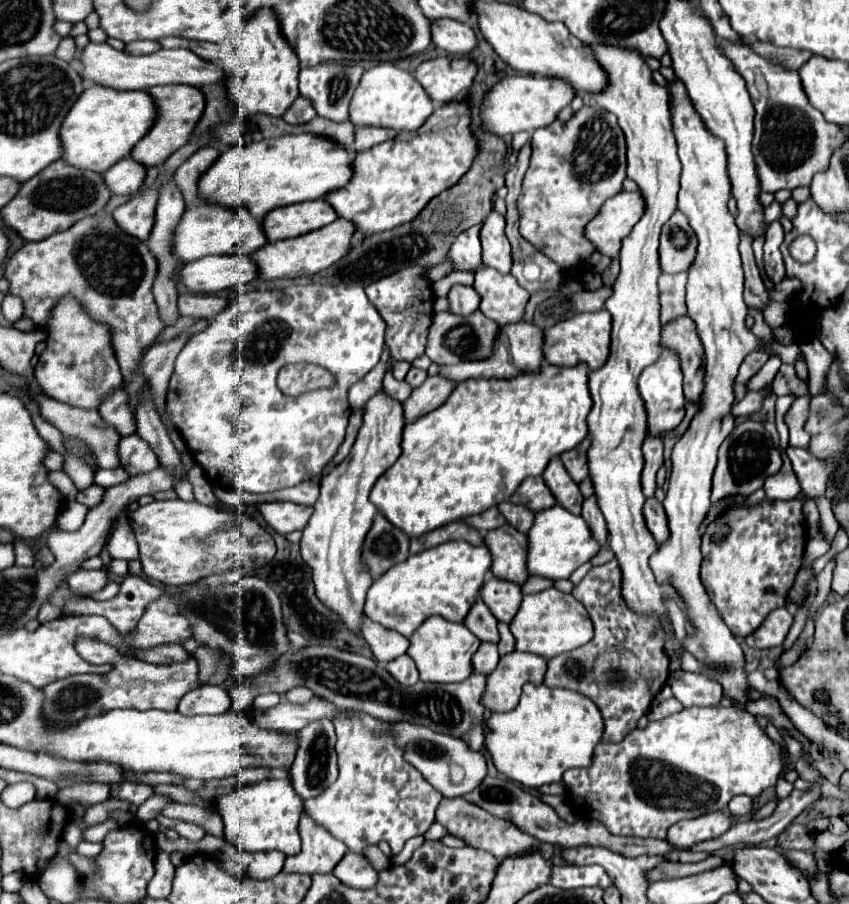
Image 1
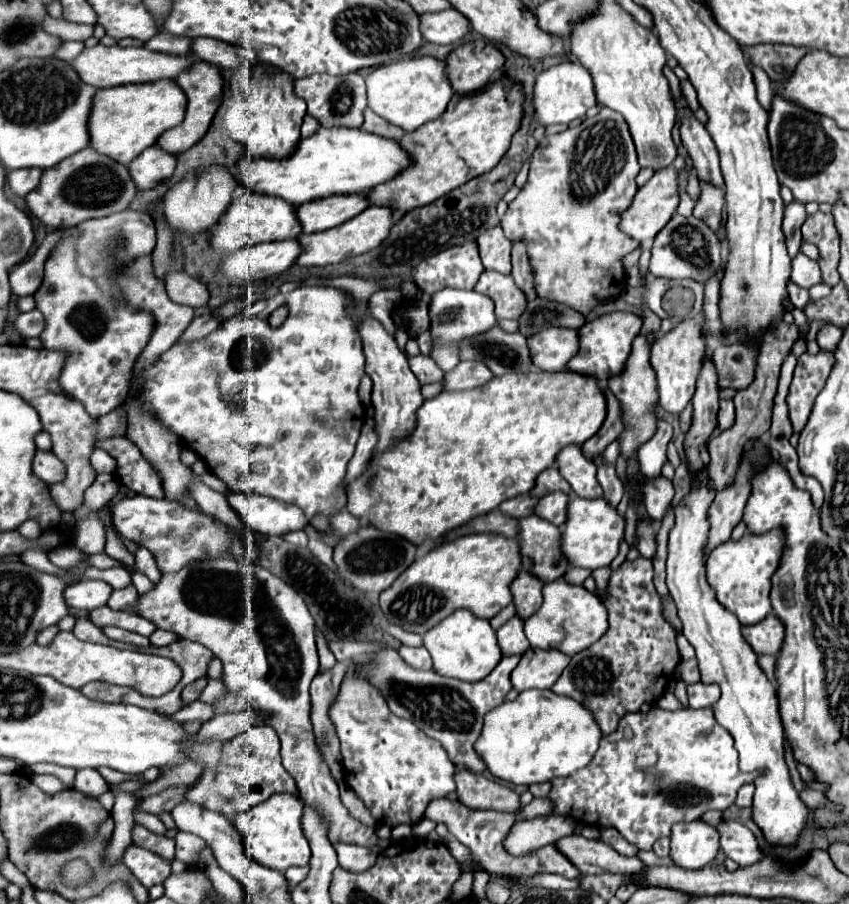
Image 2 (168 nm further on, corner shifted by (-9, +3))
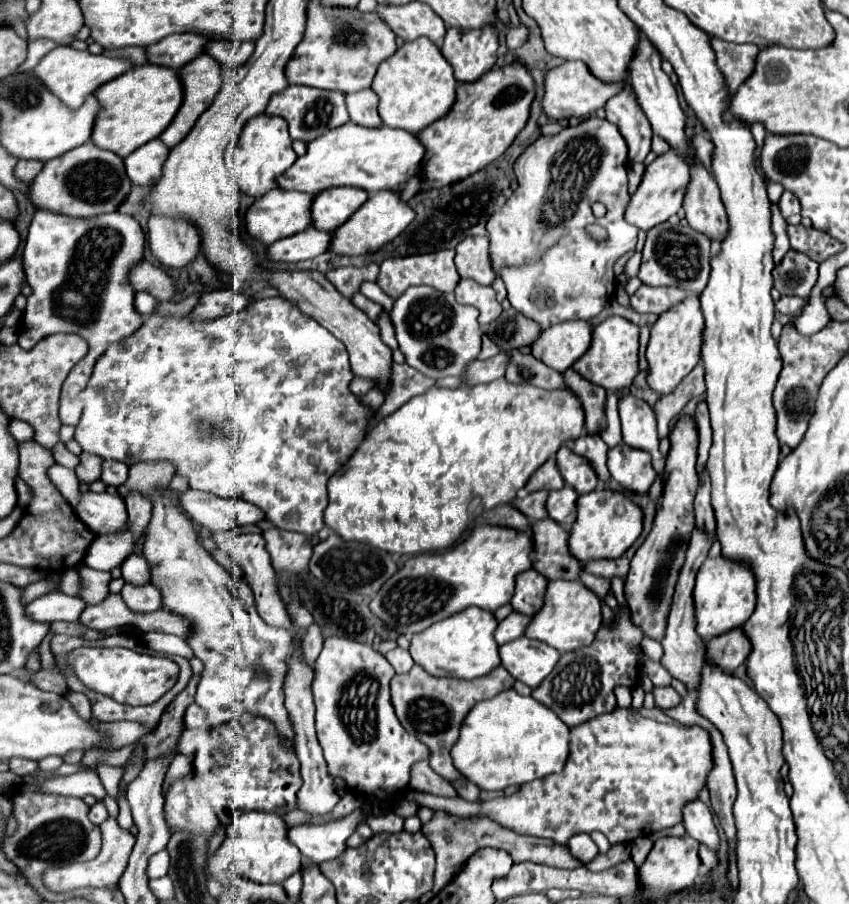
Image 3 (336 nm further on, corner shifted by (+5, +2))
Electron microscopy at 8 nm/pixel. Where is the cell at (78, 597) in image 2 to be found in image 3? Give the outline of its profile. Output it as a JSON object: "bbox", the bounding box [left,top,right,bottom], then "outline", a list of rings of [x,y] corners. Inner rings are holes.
{"bbox":[26,590,86,622],"outline":[[[54,590],[30,602],[26,606],[26,614],[38,622],[56,622],[56,620],[72,622],[80,618],[80,612],[84,608],[86,604],[78,600],[78,596],[68,596],[60,590]]]}

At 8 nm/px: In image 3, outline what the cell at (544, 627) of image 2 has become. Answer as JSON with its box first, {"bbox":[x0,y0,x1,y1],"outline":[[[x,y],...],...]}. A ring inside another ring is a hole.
{"bbox":[524,580,602,654],"outline":[[[550,580],[548,588],[544,592],[544,604],[542,604],[540,612],[536,612],[530,618],[530,624],[524,632],[524,636],[542,640],[564,654],[568,650],[588,646],[594,640],[600,624],[602,624],[600,598],[592,590],[588,590],[578,580]]]}

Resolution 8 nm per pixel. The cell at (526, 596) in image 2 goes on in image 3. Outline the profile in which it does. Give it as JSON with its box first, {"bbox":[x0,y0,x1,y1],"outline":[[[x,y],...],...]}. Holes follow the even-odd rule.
{"bbox":[510,568,548,616],"outline":[[[532,568],[526,572],[520,572],[520,576],[516,576],[516,590],[510,600],[514,612],[532,616],[542,604],[546,584],[548,580]]]}

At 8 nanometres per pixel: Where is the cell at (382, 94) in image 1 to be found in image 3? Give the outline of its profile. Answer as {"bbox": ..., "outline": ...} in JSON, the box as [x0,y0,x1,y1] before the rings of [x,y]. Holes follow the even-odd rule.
{"bbox":[370,38,456,134],"outline":[[[420,38],[404,42],[394,56],[384,60],[370,88],[380,98],[378,114],[386,126],[416,134],[450,110],[456,98],[456,84],[452,66],[440,54],[440,48],[428,38]]]}

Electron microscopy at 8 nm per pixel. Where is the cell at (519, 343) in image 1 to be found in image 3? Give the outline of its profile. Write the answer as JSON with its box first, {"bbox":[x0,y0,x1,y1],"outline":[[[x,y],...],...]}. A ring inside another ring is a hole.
{"bbox":[532,320,592,372],"outline":[[[584,320],[556,324],[548,328],[548,332],[540,332],[538,340],[532,344],[532,356],[548,364],[548,368],[564,372],[588,350],[590,334],[592,328]]]}

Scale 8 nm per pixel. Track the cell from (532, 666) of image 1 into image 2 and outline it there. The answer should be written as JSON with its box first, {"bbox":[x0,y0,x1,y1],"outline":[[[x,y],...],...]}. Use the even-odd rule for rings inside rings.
{"bbox":[512,647,570,691],"outline":[[[530,647],[522,653],[518,667],[512,671],[512,685],[516,691],[550,689],[560,673],[570,663],[570,657],[556,649]]]}

